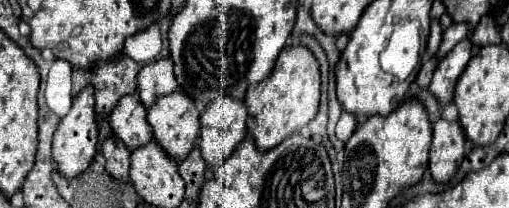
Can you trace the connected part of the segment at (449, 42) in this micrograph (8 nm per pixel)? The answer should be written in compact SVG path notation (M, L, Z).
M463 23L451 25L451 27L443 33L443 41L441 41L441 47L439 47L439 51L437 51L437 61L445 59L445 55L451 51L451 47L453 47L455 43L459 43L461 39L465 39L467 35L469 35L467 25L463 25Z

